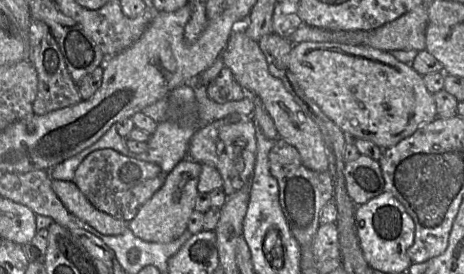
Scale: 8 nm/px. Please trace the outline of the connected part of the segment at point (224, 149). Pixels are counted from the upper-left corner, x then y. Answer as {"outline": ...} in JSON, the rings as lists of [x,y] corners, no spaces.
{"outline":[[[236,113],[198,127],[190,140],[187,157],[216,168],[223,180],[222,189],[229,196],[252,180],[256,149],[256,121],[253,116]]]}

